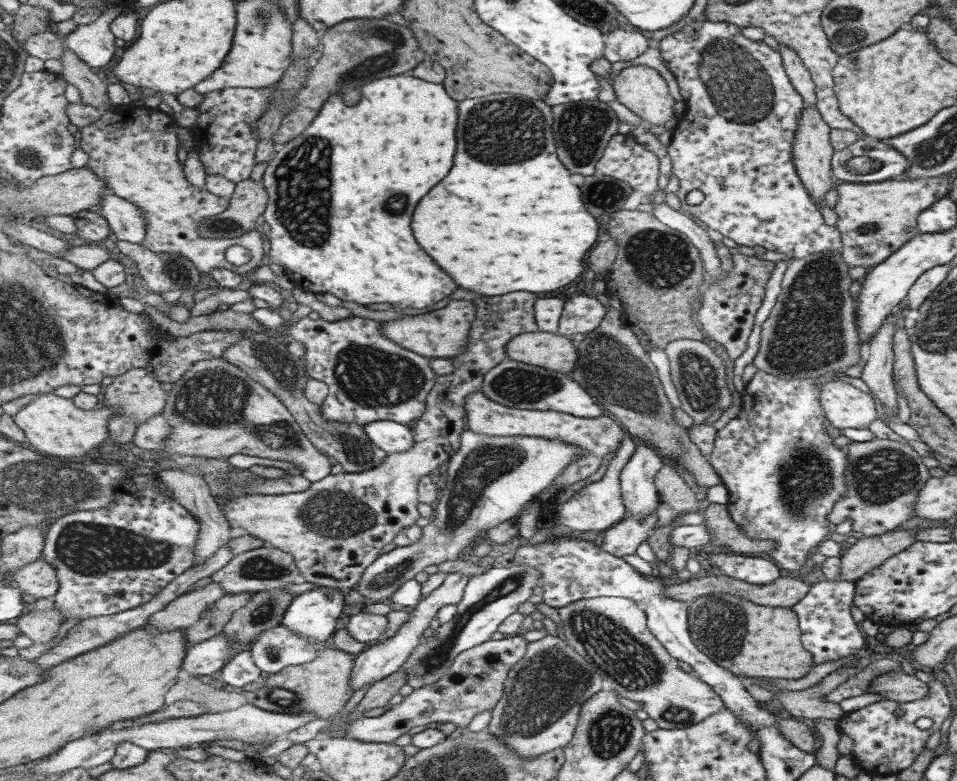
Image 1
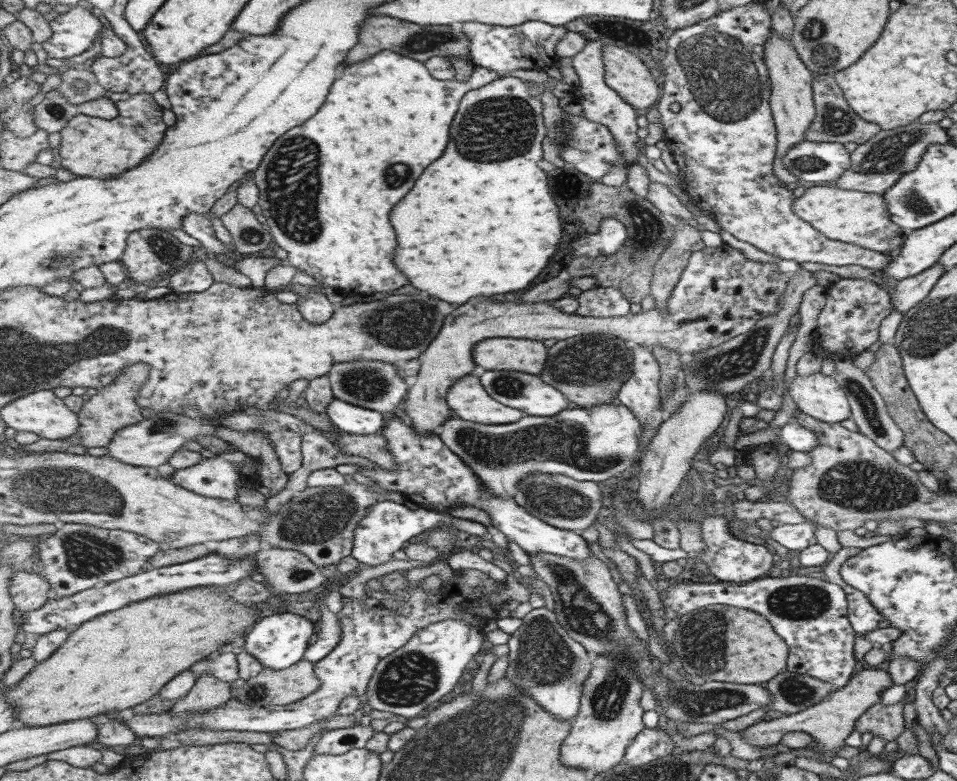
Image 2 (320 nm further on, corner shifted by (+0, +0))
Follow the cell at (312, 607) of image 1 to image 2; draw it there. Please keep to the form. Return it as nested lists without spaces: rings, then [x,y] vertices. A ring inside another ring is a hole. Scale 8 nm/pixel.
[[[289,611],[275,613],[256,622],[250,633],[245,636],[243,650],[255,656],[260,664],[267,668],[285,670],[305,658],[306,652],[311,646],[309,640],[314,635],[315,626],[307,618]]]

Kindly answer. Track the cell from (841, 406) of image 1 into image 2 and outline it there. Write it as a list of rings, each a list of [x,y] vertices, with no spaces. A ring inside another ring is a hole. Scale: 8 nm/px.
[[[819,371],[808,376],[795,375],[788,386],[788,394],[789,398],[795,402],[797,411],[811,416],[811,419],[823,423],[839,423],[851,416],[846,393],[833,376],[825,376]]]

